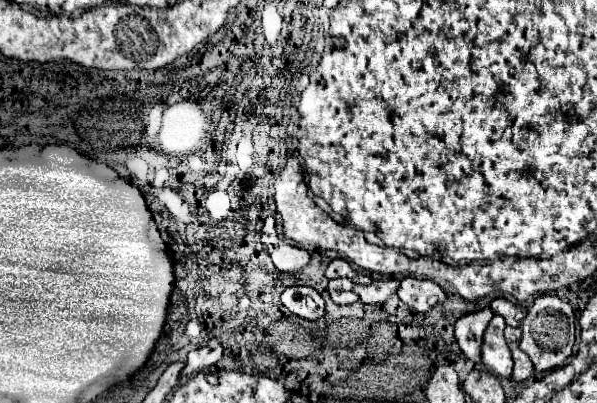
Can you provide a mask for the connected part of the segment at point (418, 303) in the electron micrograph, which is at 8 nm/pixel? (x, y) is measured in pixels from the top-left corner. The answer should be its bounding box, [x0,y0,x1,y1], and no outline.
[397,278,445,312]

